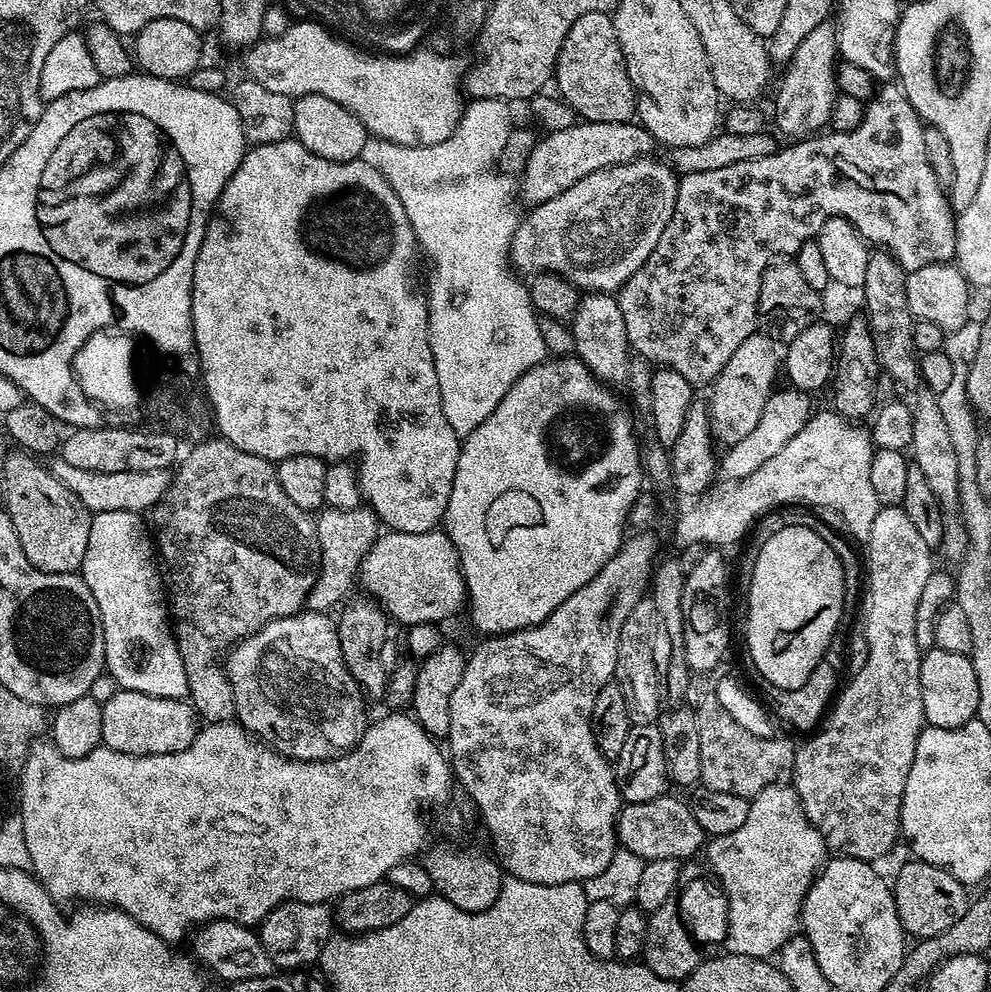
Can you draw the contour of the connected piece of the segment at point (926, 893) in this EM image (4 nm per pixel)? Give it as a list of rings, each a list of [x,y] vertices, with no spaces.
[[[912,858],[909,861],[909,864],[901,866],[896,884],[894,880],[896,913],[905,933],[909,937],[916,936],[912,938],[927,938],[950,930],[950,926],[968,912],[969,889],[944,868],[927,864],[925,860]]]

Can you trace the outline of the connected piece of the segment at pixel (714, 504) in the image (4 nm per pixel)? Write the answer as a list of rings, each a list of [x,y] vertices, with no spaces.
[[[817,411],[810,416],[803,430],[790,438],[790,442],[786,442],[770,462],[758,466],[754,474],[725,487],[728,489],[718,493],[713,500],[704,498],[693,503],[696,505],[676,520],[679,543],[704,543],[707,546],[736,544],[761,517],[781,506],[811,506],[816,510],[829,508],[844,519],[847,535],[853,541],[867,541],[870,526],[882,506],[870,482],[870,462],[874,451],[872,434],[867,427],[840,416],[836,411],[827,411]]]

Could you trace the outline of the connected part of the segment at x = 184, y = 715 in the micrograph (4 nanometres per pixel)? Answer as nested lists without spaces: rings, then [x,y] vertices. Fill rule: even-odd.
[[[117,690],[110,702],[102,705],[102,744],[103,747],[130,754],[131,756],[165,756],[186,750],[194,742],[198,731],[196,709],[184,700],[158,698],[141,692]]]

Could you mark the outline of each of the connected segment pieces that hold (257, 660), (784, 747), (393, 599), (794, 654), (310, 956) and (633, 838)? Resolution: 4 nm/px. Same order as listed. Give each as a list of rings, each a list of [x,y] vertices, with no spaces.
[[[301,610],[295,616],[282,616],[278,620],[271,620],[265,628],[259,628],[254,635],[244,637],[226,656],[228,681],[232,683],[232,689],[234,690],[235,719],[240,727],[247,730],[249,736],[255,736],[260,743],[268,745],[268,747],[279,752],[281,756],[290,757],[291,760],[331,760],[333,756],[343,754],[350,748],[355,748],[366,731],[366,719],[364,720],[366,697],[342,658],[336,624],[333,617],[332,620],[330,617],[332,616],[324,612]]]
[[[708,694],[700,700],[700,705],[695,705],[696,721],[698,722],[698,742],[700,743],[702,757],[702,774],[700,784],[710,791],[722,791],[751,798],[757,796],[764,788],[777,783],[780,776],[789,771],[793,760],[796,759],[796,748],[788,740],[783,740],[779,734],[768,737],[758,737],[746,730],[741,723],[730,716],[729,711],[722,706],[715,694]]]
[[[388,530],[380,534],[360,564],[358,584],[359,587],[362,586],[368,591],[365,593],[377,601],[395,623],[397,620],[398,623],[404,624],[403,626],[444,622],[447,616],[454,615],[466,604],[466,589],[464,575],[460,569],[460,559],[452,539],[444,530],[433,530],[422,534],[406,534]]]
[[[787,525],[780,528],[776,534],[763,537],[762,543],[758,547],[758,558],[754,564],[753,574],[747,581],[748,584],[748,656],[752,659],[754,667],[760,671],[760,676],[765,680],[765,685],[781,688],[782,690],[798,690],[814,674],[814,666],[818,666],[820,661],[825,659],[828,648],[837,639],[836,627],[844,620],[843,612],[843,566],[838,555],[830,548],[828,542],[819,537],[814,530],[808,529],[805,525]]]
[[[288,900],[274,909],[258,925],[258,935],[266,954],[280,970],[304,970],[321,959],[326,942],[334,935],[334,916],[327,903],[311,904]]]
[[[665,794],[654,798],[650,802],[638,802],[637,804],[624,804],[620,809],[620,815],[616,817],[616,839],[619,847],[624,848],[632,856],[637,856],[640,862],[657,860],[658,858],[670,858],[671,860],[687,861],[687,856],[692,856],[696,851],[703,849],[706,844],[706,833],[698,824],[693,809],[688,804],[684,805],[673,794]]]

